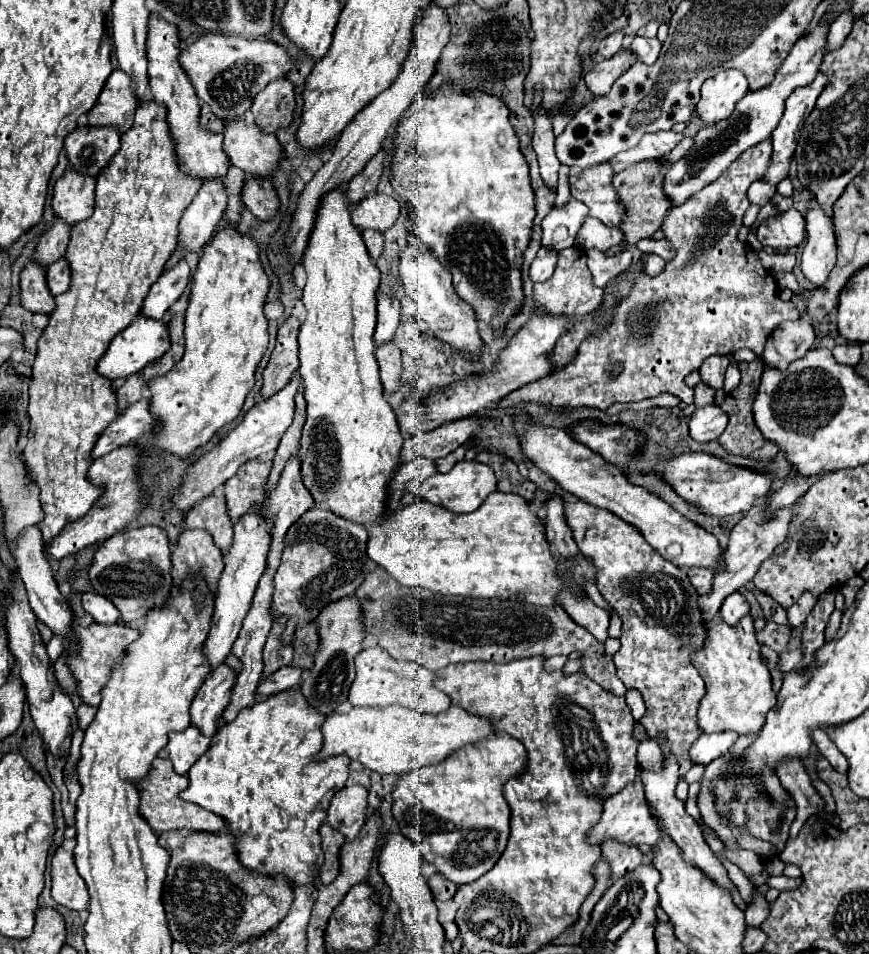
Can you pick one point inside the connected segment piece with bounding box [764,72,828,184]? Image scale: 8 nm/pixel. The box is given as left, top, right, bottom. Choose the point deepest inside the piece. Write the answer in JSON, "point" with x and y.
{"point":[801,102]}

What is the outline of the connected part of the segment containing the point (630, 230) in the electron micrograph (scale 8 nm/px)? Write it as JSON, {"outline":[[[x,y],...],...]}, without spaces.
{"outline":[[[652,158],[652,160],[638,162],[634,166],[628,166],[614,176],[612,184],[618,192],[618,198],[628,208],[628,214],[624,216],[624,220],[620,224],[620,230],[626,236],[626,246],[634,246],[638,240],[650,238],[656,230],[660,230],[666,214],[672,210],[672,202],[666,196],[666,192],[662,190],[662,178],[664,178],[662,168],[666,168],[666,166],[670,166],[670,164],[664,162],[664,160]]]}

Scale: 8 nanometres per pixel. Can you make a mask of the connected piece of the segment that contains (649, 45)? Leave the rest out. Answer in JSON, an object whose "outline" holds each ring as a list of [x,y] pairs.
{"outline":[[[634,36],[634,56],[644,64],[654,64],[660,54],[660,40],[658,38],[644,38]]]}

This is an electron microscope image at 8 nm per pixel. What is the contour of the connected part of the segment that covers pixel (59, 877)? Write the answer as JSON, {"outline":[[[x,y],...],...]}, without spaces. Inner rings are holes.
{"outline":[[[76,838],[64,840],[50,862],[52,898],[70,910],[82,912],[88,910],[90,894],[86,890],[86,882],[82,882],[82,876],[74,866],[74,846],[76,846]]]}

